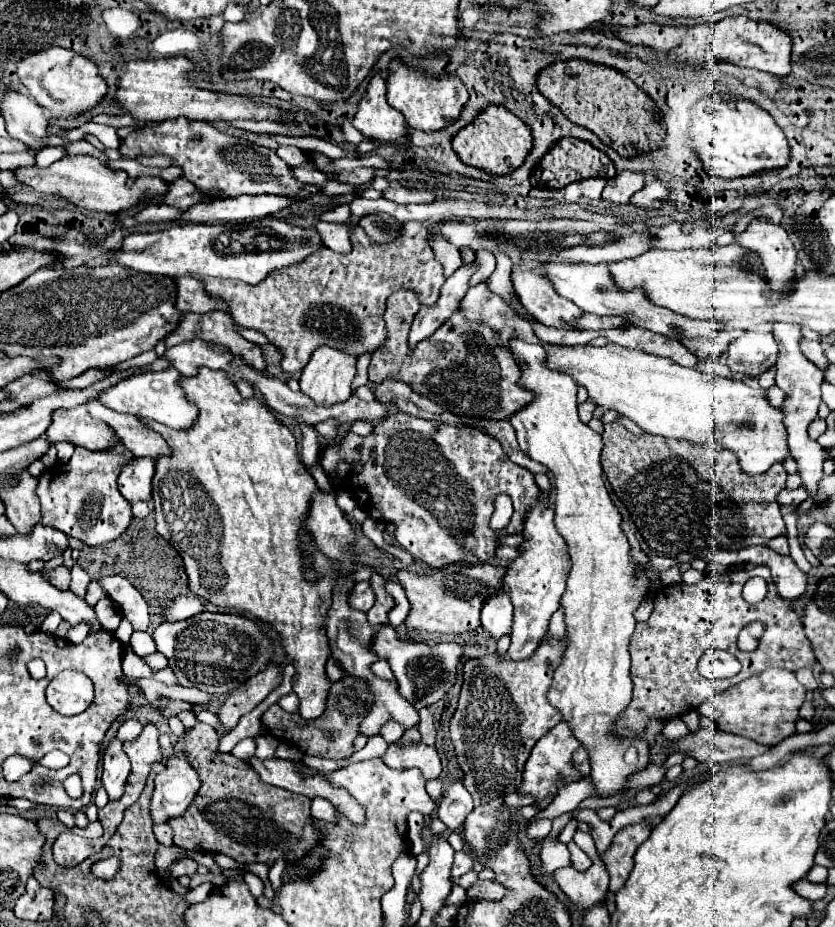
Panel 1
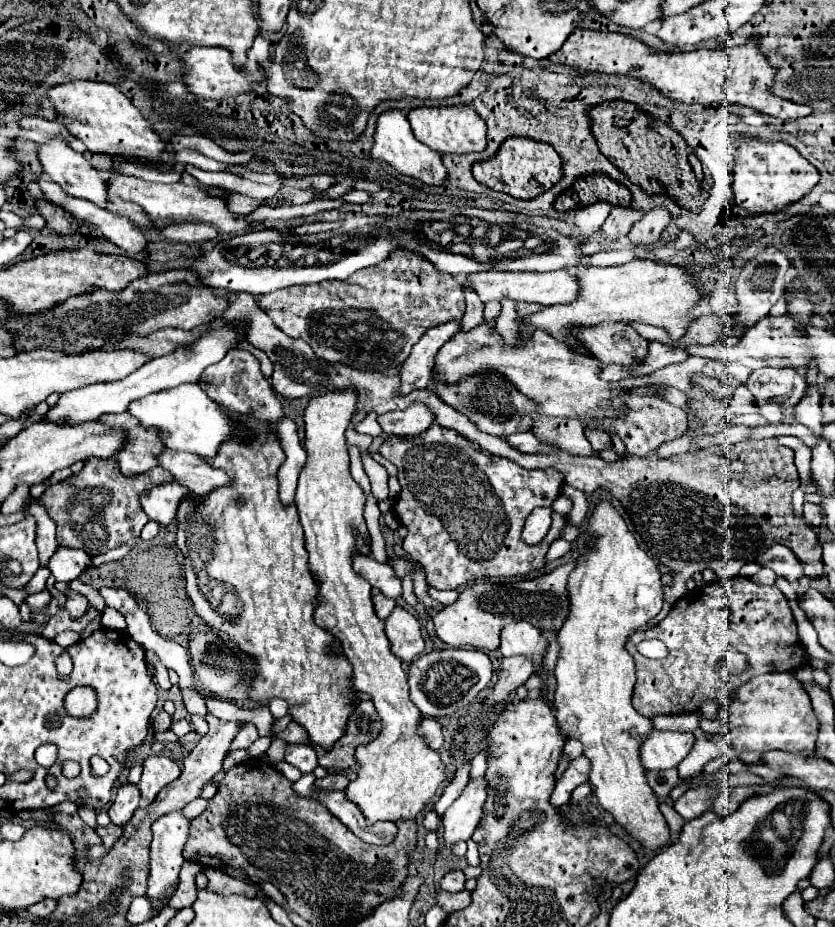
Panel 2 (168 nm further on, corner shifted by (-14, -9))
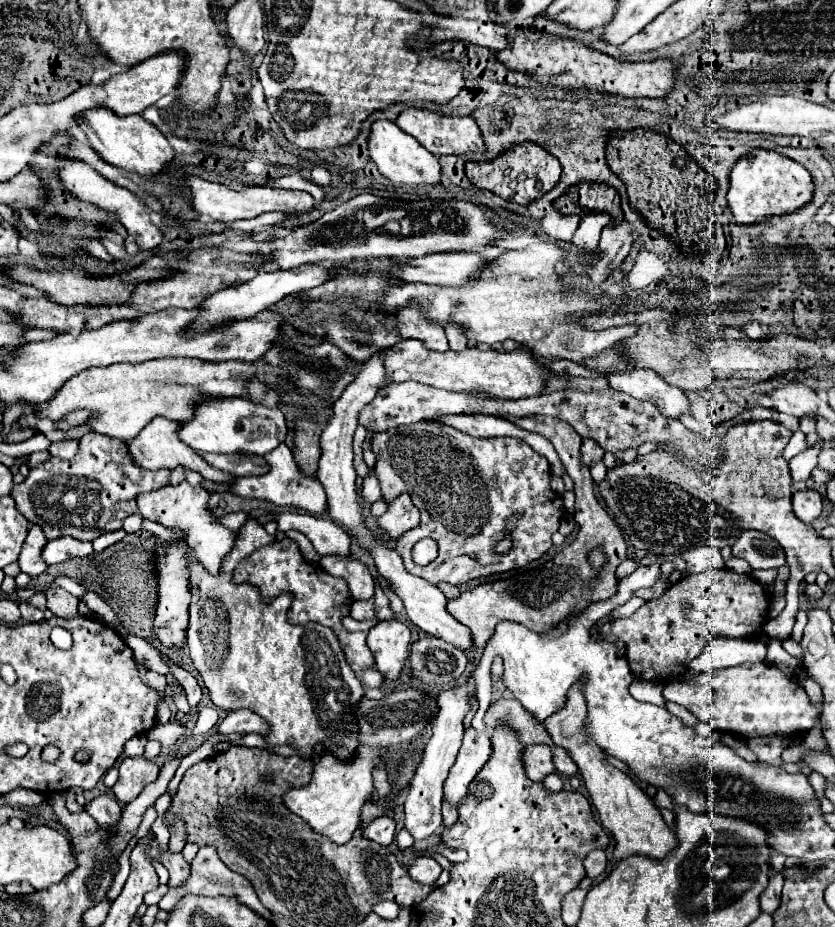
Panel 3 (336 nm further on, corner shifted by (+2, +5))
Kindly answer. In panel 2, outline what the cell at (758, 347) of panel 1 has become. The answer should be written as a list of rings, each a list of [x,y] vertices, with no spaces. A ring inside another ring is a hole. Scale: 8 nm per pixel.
[[[760,368],[744,384],[756,398],[754,412],[772,424],[792,422],[794,406],[806,392],[806,380],[794,368]]]

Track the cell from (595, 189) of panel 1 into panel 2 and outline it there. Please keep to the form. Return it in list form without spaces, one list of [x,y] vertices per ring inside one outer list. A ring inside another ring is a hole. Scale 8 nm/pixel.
[[[594,202],[594,206],[584,206],[582,210],[574,210],[574,224],[578,226],[580,234],[588,238],[604,224],[610,210],[612,206],[608,206],[608,202]]]

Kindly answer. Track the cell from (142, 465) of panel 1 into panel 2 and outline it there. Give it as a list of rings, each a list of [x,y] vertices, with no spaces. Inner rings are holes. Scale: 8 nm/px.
[[[164,482],[144,494],[140,494],[140,504],[150,520],[160,522],[162,526],[168,526],[174,520],[178,502],[188,494],[180,482]]]

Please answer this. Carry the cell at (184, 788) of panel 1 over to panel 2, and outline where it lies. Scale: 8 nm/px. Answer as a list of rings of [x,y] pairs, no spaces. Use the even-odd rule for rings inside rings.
[[[182,810],[164,814],[152,824],[152,846],[150,846],[150,878],[146,896],[158,902],[164,890],[178,882],[178,872],[182,868],[182,848],[188,840],[188,830],[192,818],[186,818]]]

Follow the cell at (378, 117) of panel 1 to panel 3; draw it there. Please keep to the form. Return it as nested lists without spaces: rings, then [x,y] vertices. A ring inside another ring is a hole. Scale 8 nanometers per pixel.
[[[378,120],[372,124],[368,150],[370,150],[370,158],[378,166],[378,172],[384,178],[388,178],[392,184],[402,184],[402,186],[438,184],[442,178],[438,158],[432,152],[428,152],[424,146],[420,146],[420,142],[416,142],[412,136],[400,132],[400,128],[396,128],[396,124],[390,120]]]

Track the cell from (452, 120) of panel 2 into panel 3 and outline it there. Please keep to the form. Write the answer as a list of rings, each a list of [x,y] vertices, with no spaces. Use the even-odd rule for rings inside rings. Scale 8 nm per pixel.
[[[406,108],[398,120],[396,120],[398,128],[402,128],[406,134],[414,136],[428,152],[436,154],[436,156],[460,156],[466,152],[486,152],[486,144],[482,140],[482,132],[478,128],[478,124],[472,118],[452,118],[452,116],[442,116],[438,112],[430,112],[430,110],[418,110],[418,108]]]

